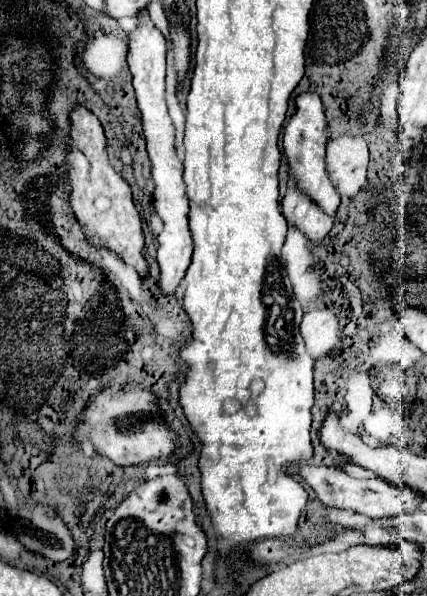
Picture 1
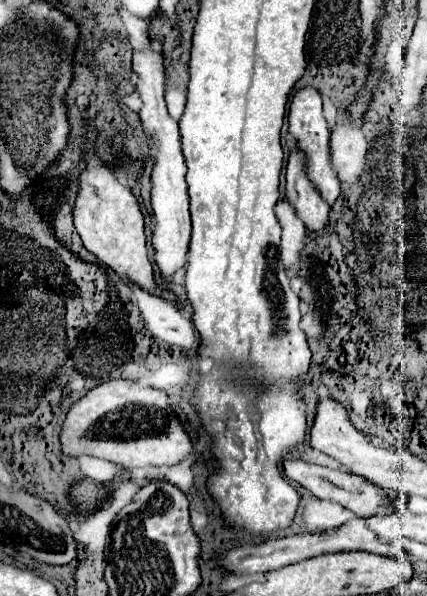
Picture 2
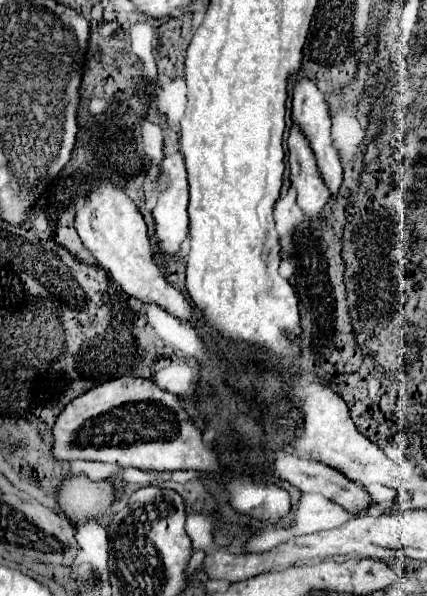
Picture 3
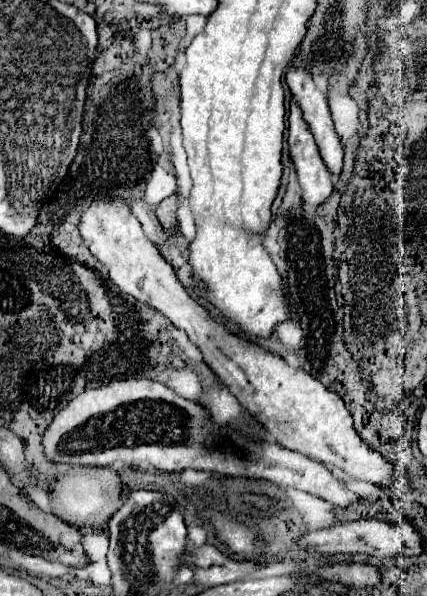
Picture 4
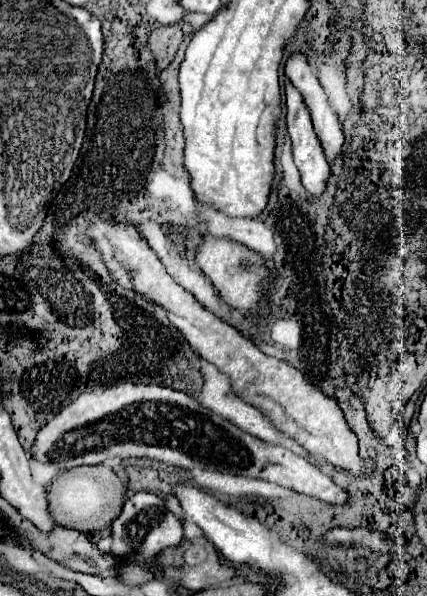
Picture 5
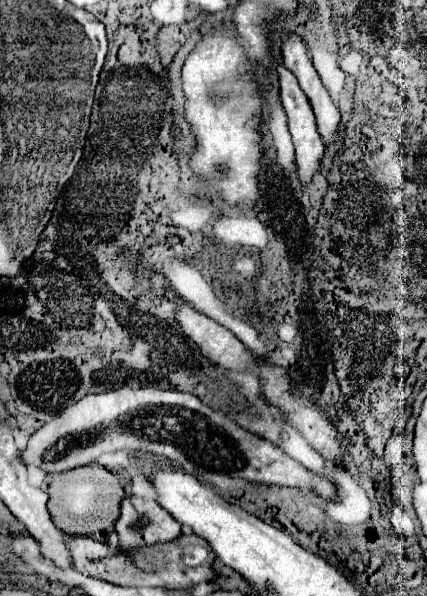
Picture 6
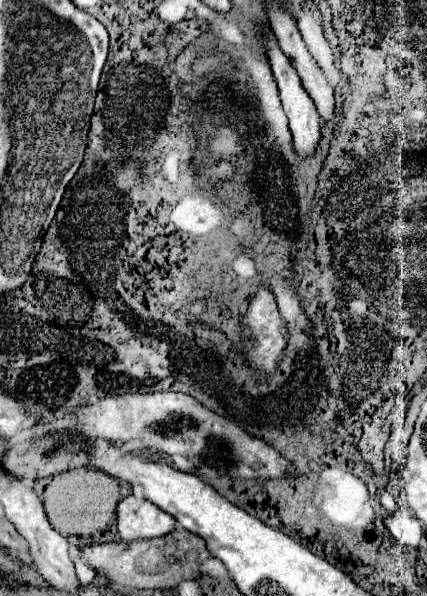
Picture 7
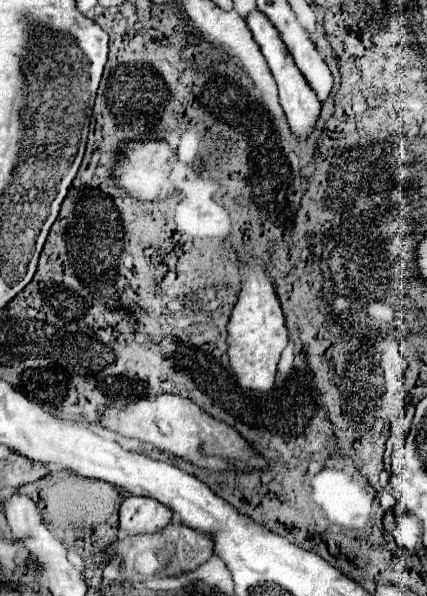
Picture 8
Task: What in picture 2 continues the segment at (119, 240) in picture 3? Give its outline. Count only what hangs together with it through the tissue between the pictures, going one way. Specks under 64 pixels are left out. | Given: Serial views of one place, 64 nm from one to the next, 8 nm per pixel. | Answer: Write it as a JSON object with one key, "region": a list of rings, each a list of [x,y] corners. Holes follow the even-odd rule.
{"region":[[[92,146],[84,150],[88,154],[86,158],[86,170],[78,178],[80,192],[74,204],[74,226],[84,242],[84,248],[90,250],[102,264],[112,268],[116,276],[128,284],[140,286],[142,290],[168,300],[170,304],[180,306],[180,300],[170,290],[162,288],[154,278],[152,262],[148,260],[148,248],[146,248],[146,236],[144,236],[144,216],[140,212],[138,200],[134,194],[124,188],[116,176],[92,154]]]}

